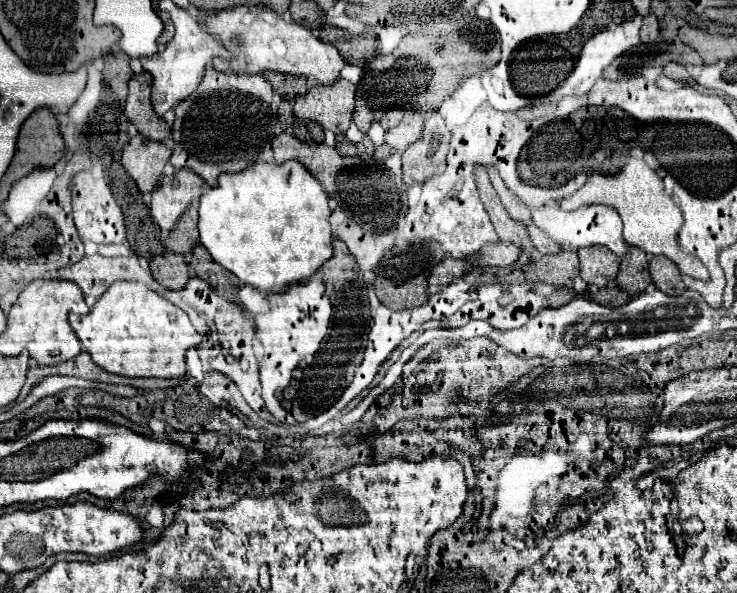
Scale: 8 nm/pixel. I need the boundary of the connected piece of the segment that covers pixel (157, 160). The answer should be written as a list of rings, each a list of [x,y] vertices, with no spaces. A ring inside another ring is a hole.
[[[140,136],[130,138],[122,150],[122,166],[138,184],[140,192],[150,192],[158,180],[164,176],[164,164],[168,162],[172,150],[164,142],[144,140]]]

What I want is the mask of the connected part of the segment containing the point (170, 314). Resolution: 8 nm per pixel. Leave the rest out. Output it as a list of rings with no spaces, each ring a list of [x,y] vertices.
[[[114,282],[88,312],[86,326],[80,338],[84,350],[104,370],[122,376],[182,376],[186,350],[198,346],[192,342],[200,342],[200,334],[184,310],[138,282]]]

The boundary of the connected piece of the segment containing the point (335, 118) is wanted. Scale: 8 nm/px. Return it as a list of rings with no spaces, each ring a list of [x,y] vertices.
[[[344,78],[332,84],[316,84],[306,94],[294,96],[290,102],[294,114],[304,120],[314,120],[334,134],[346,132],[354,112],[356,86]]]

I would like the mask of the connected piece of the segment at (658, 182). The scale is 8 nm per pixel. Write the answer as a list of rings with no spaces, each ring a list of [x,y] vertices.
[[[630,160],[618,174],[600,174],[594,172],[588,176],[586,184],[568,198],[566,210],[580,208],[584,204],[608,204],[614,206],[624,222],[624,240],[632,246],[642,248],[648,254],[662,254],[670,258],[682,274],[688,274],[698,280],[708,280],[706,266],[692,254],[680,250],[676,238],[682,226],[682,210],[666,194],[662,178],[644,162],[644,160]]]

